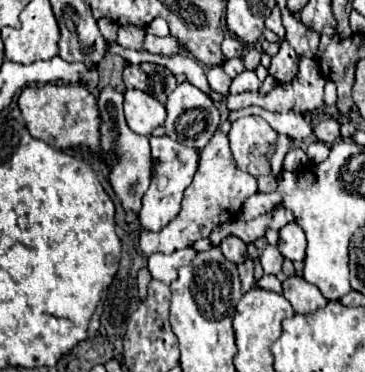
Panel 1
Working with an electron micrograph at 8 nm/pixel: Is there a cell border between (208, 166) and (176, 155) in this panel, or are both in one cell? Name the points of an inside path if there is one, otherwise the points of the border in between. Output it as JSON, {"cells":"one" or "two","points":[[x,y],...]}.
{"cells":"two","points":[[153,232],[162,230],[164,226],[167,226],[180,213],[184,192],[192,183],[194,174],[198,169],[199,151]]}

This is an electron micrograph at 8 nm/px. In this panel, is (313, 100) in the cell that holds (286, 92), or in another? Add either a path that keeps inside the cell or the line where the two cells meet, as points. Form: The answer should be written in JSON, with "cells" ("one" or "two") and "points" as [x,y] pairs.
{"cells":"one","points":[[299,101]]}

